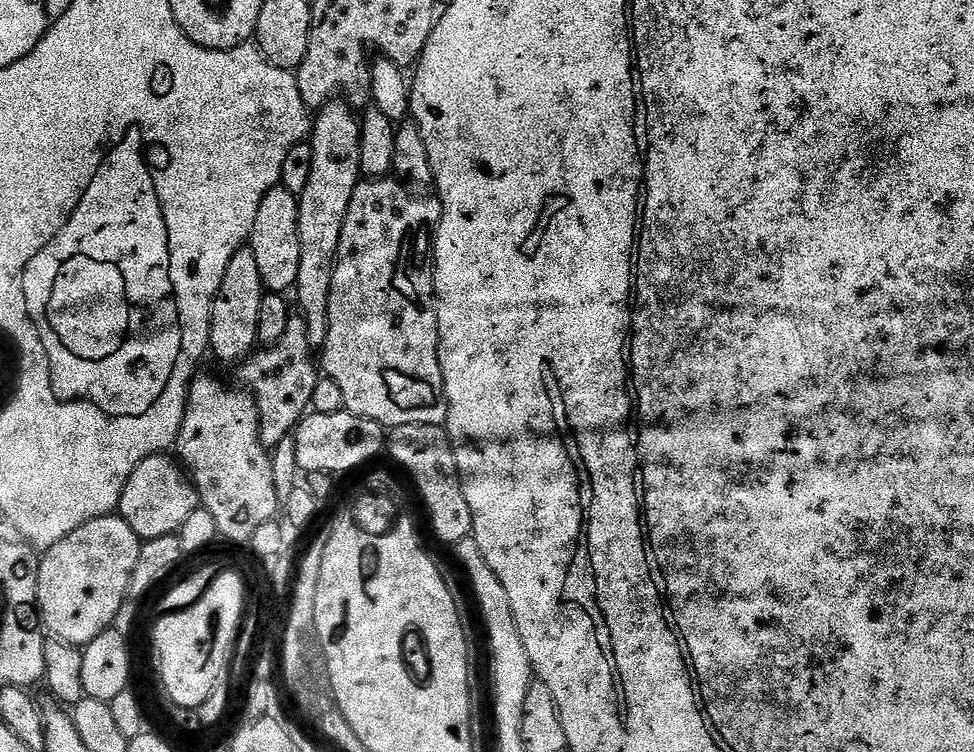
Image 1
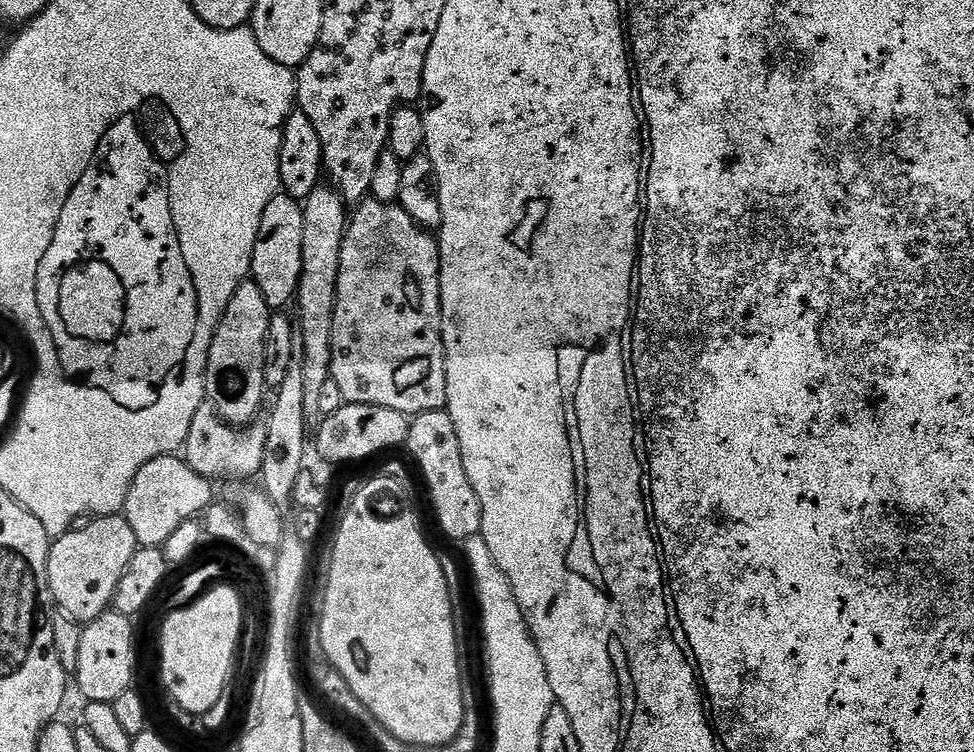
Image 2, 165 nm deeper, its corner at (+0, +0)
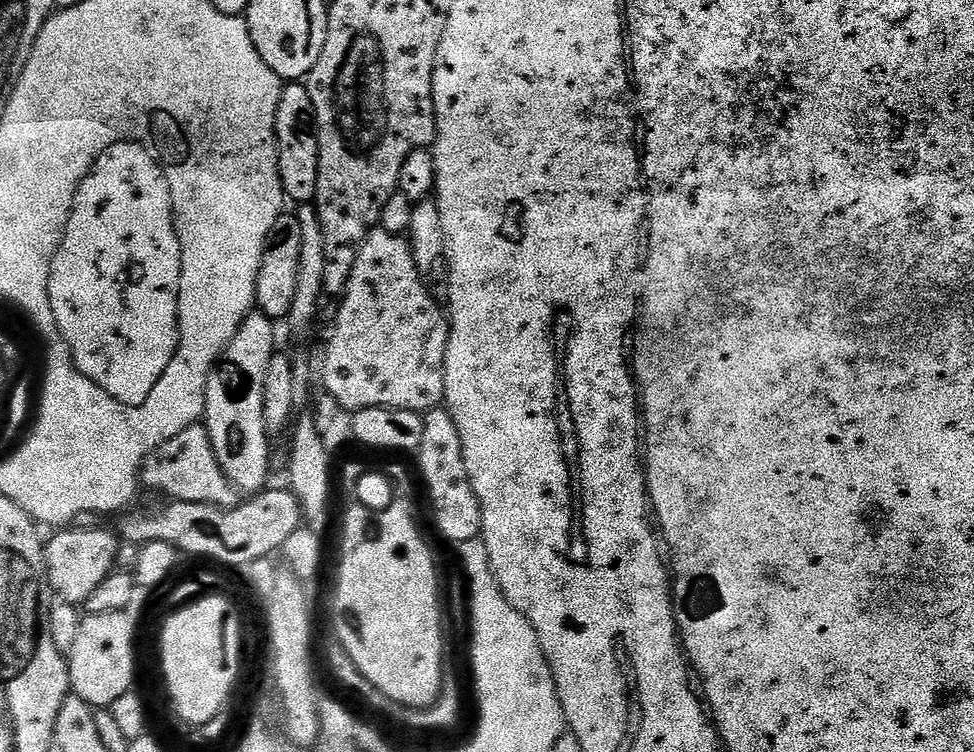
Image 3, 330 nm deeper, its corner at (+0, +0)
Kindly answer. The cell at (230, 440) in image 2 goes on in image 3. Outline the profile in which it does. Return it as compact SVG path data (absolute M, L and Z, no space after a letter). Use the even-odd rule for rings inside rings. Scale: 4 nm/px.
M203 423L182 430L182 434L174 434L170 442L151 452L144 460L142 484L156 492L164 491L173 501L234 508L242 500L242 492L230 482L230 478L226 478L212 449L207 427Z

